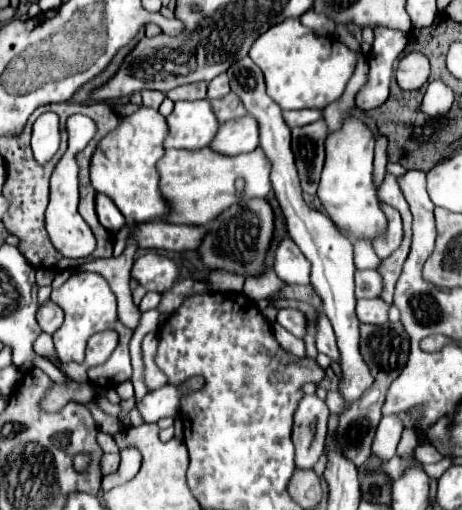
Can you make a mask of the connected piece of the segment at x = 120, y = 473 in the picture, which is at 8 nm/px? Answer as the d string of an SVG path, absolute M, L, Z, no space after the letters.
M124 449L124 451L120 451L120 459L122 461L120 461L118 471L102 479L102 489L104 491L130 481L138 473L138 469L140 469L140 453L136 449Z

